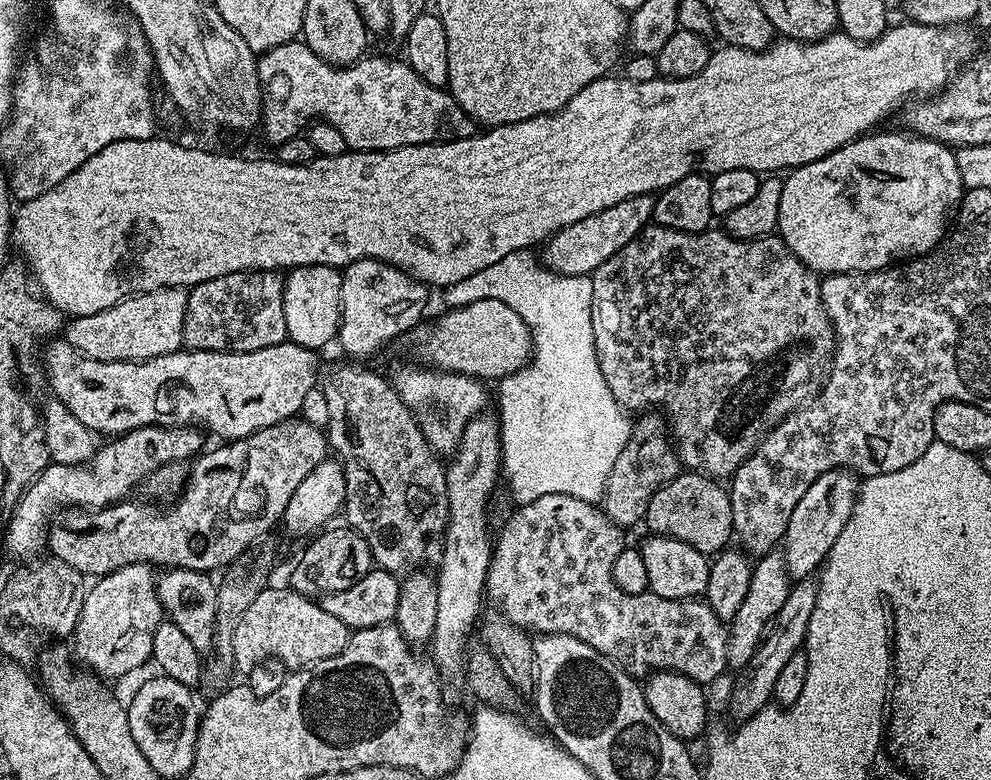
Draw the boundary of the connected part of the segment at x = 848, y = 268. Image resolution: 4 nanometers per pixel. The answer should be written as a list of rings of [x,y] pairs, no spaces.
[[[884,130],[862,135],[814,162],[791,169],[783,177],[776,232],[812,272],[876,272],[879,268],[926,255],[946,235],[950,213],[959,205],[966,191],[956,152],[949,145],[939,144],[926,136],[904,130],[880,131]]]

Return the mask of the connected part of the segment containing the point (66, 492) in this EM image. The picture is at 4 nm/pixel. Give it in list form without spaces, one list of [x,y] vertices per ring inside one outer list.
[[[196,426],[135,428],[123,436],[109,439],[105,448],[104,445],[97,447],[94,458],[86,464],[62,466],[49,463],[12,507],[12,514],[6,521],[8,529],[4,532],[4,544],[9,554],[17,556],[20,562],[28,562],[45,551],[50,523],[48,507],[51,504],[72,504],[68,506],[76,510],[95,510],[119,504],[135,484],[143,485],[162,466],[186,462],[195,457],[205,447],[203,435],[205,433]]]

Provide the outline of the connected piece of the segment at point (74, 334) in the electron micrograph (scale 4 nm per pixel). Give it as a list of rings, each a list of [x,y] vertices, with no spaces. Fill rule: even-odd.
[[[159,288],[128,296],[98,314],[69,319],[66,339],[83,356],[106,362],[149,360],[184,348],[182,326],[186,322],[187,291],[183,288]],[[68,328],[68,332],[67,332]]]

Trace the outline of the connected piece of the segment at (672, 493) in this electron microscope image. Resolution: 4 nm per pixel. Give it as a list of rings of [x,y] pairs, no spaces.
[[[691,470],[681,471],[669,484],[662,486],[650,498],[650,506],[646,517],[646,524],[652,527],[651,531],[657,536],[669,536],[678,542],[686,542],[686,546],[694,546],[694,550],[705,554],[719,554],[729,547],[728,539],[733,539],[732,531],[732,507],[728,497],[729,489],[724,488],[723,483],[717,482],[707,474],[693,472]]]

